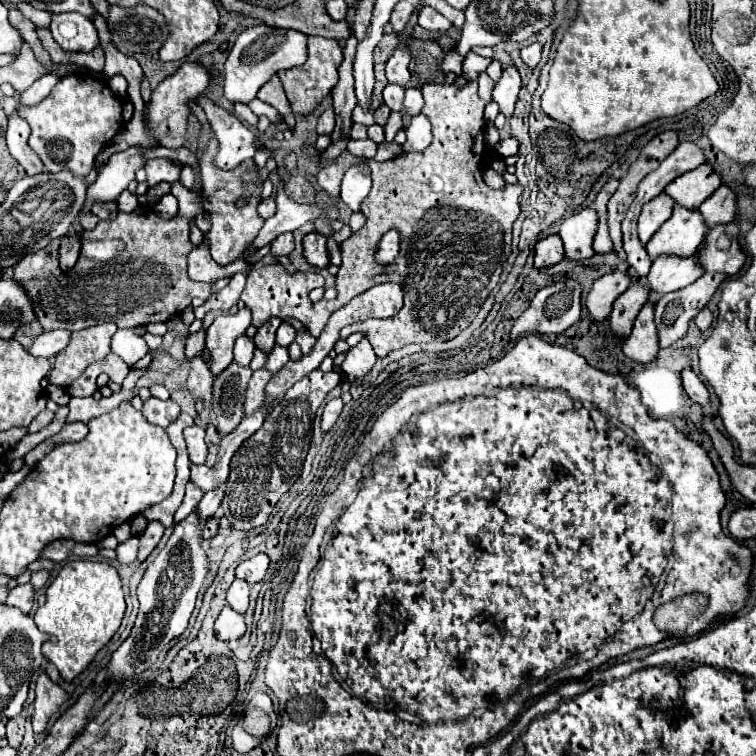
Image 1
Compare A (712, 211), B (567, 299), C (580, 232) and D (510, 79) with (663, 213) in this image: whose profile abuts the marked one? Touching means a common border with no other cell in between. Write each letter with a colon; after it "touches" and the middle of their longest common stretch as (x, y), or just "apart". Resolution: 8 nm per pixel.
A: apart
B: apart
C: apart
D: apart

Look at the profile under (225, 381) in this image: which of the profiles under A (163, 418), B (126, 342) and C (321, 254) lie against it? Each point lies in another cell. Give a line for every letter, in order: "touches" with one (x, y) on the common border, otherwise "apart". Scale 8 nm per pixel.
A: apart
B: apart
C: apart

